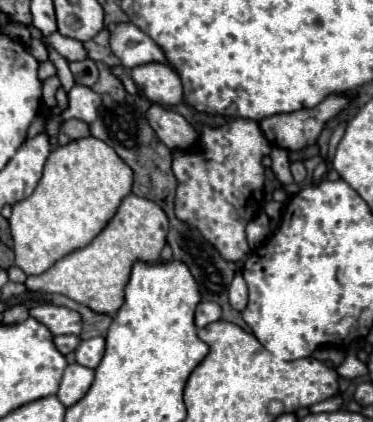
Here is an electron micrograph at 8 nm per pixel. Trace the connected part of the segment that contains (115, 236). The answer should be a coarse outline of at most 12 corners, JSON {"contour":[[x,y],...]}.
{"contour":[[129,194],[89,246],[25,286],[97,314],[123,304],[133,264],[159,260],[167,216]]}

